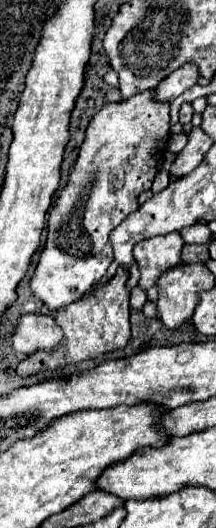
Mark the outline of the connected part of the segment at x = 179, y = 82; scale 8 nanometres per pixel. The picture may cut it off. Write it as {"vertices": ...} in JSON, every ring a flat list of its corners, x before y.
{"vertices":[[186,63,178,71,172,71,158,87,156,87,156,97,160,101,172,101,174,97,182,95,186,89,196,85,200,79,198,65,196,63]]}

